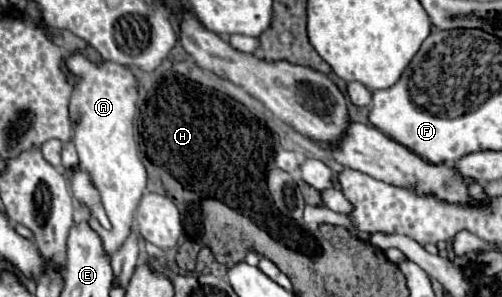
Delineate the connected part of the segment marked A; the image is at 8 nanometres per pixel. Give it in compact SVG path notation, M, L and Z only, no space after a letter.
M81 53L67 59L67 69L81 77L79 83L73 87L71 95L71 115L79 117L75 129L75 145L77 145L77 169L89 173L93 185L101 195L101 205L107 211L111 221L111 229L103 229L101 223L87 215L89 227L101 237L105 253L111 257L129 237L129 229L133 225L133 213L139 205L139 199L147 185L147 173L143 163L137 157L139 145L133 133L133 115L135 115L135 101L137 101L137 79L135 75L117 63L103 61L95 65L87 61Z

